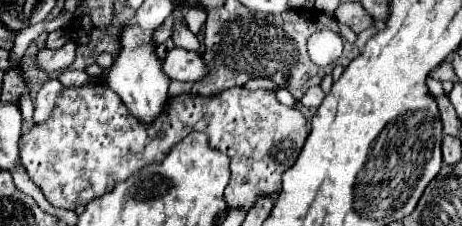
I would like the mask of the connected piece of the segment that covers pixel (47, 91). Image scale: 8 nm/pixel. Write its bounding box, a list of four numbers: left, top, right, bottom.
[34,79,62,123]

